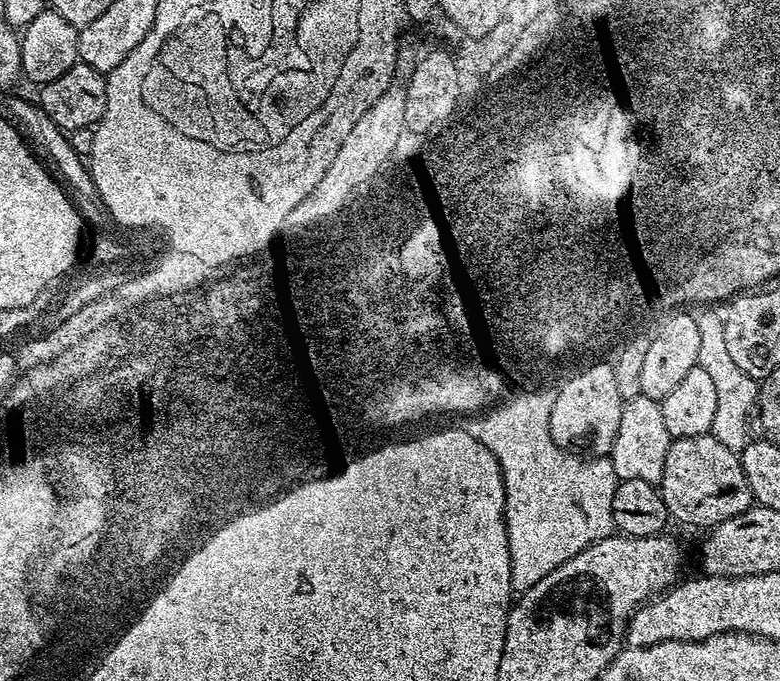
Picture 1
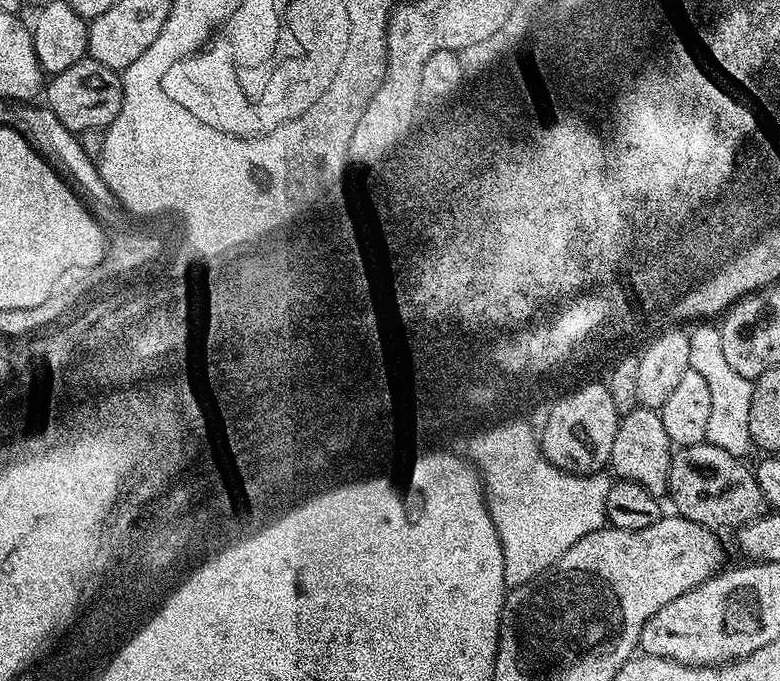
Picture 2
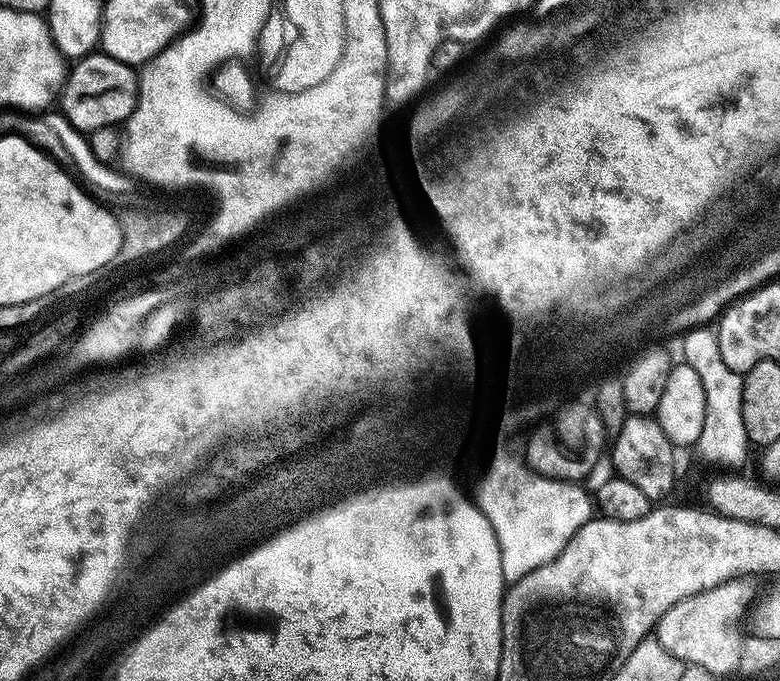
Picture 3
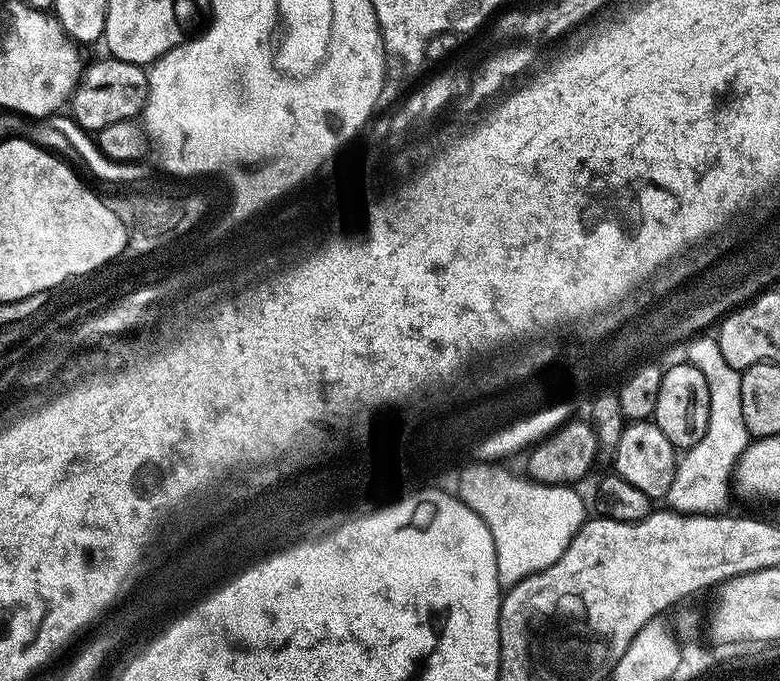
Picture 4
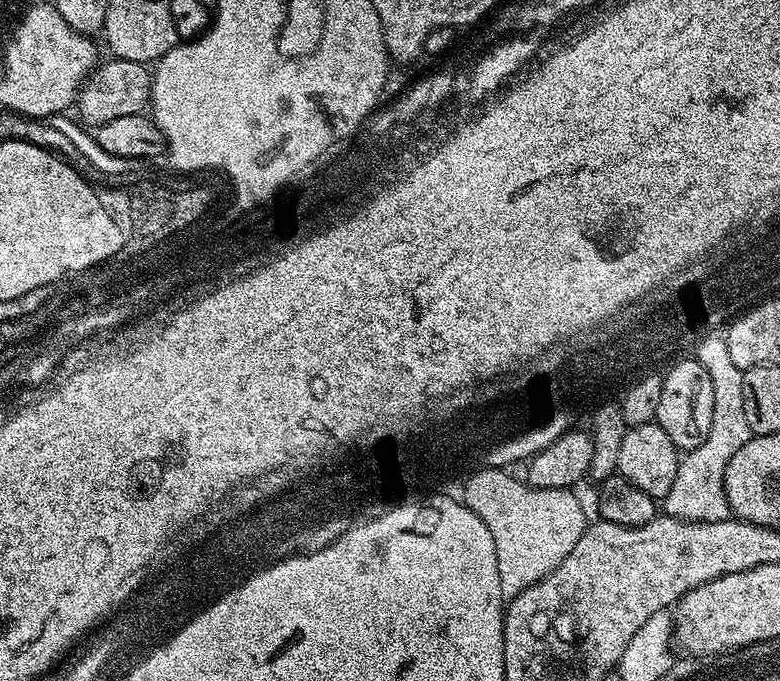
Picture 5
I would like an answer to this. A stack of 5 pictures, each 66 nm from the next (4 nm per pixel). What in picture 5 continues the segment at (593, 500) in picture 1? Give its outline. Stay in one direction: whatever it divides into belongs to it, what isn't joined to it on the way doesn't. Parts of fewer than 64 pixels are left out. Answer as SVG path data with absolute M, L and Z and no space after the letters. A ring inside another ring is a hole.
M499 468L481 470L468 484L467 499L471 512L478 514L490 530L498 562L498 574L505 601L550 574L574 550L582 538L586 521L584 508L575 491L566 488L533 488L523 479L515 480L513 473Z

